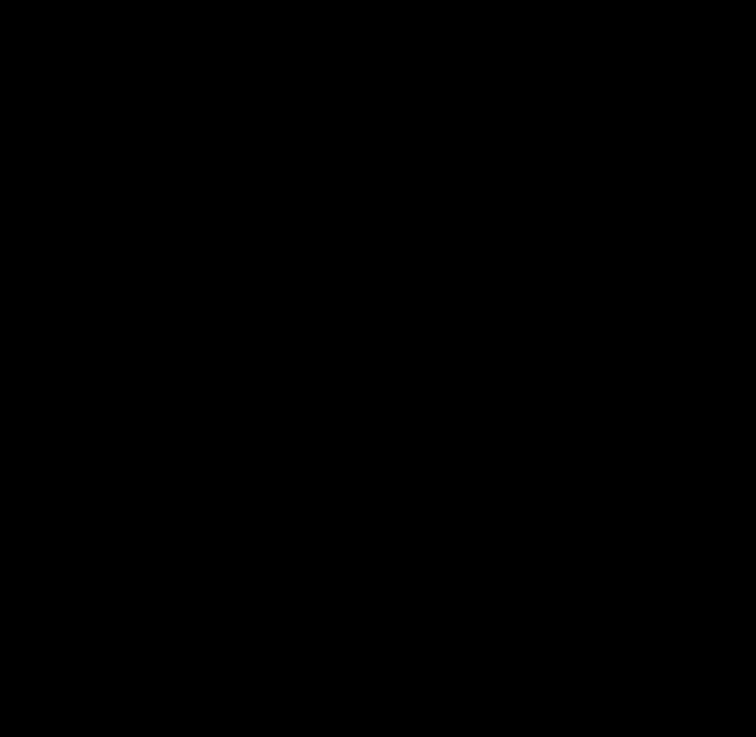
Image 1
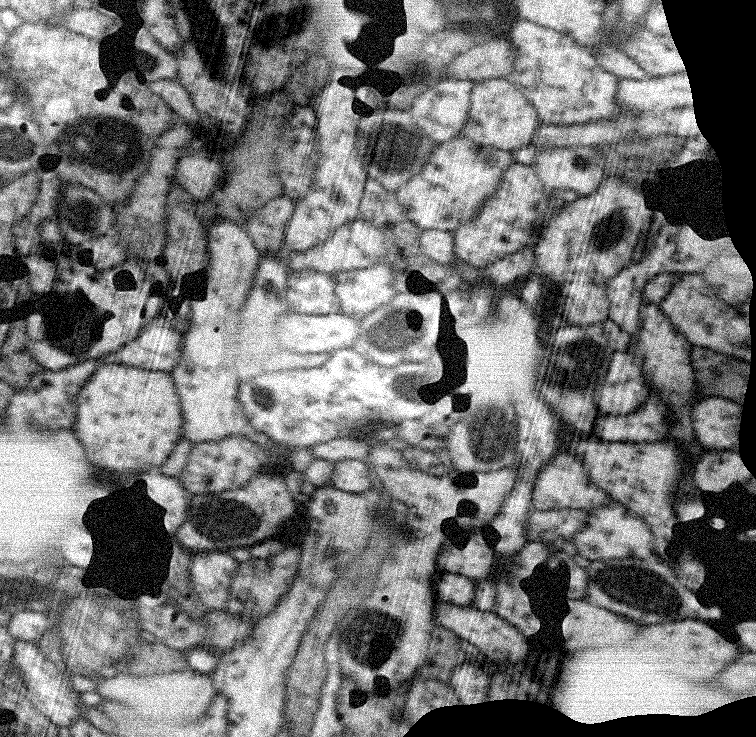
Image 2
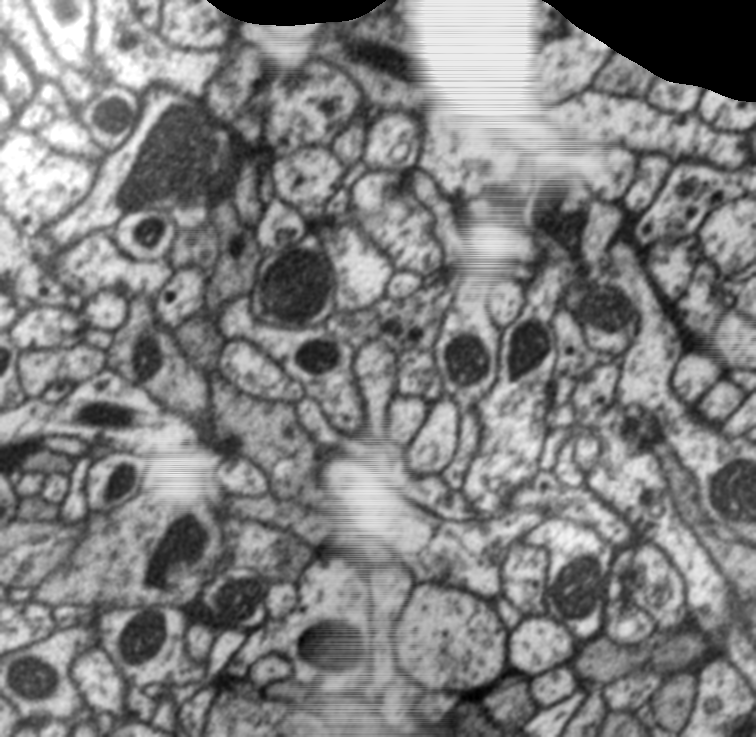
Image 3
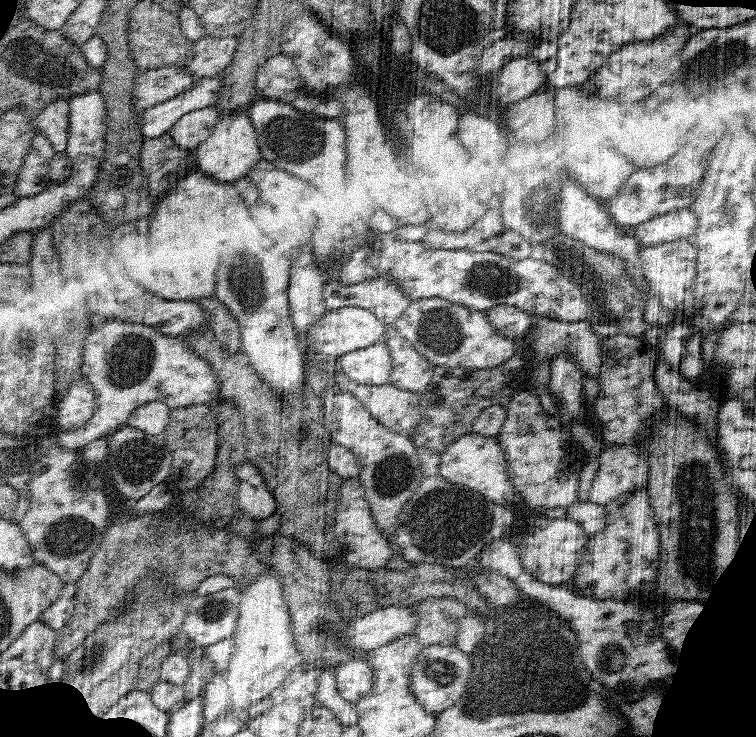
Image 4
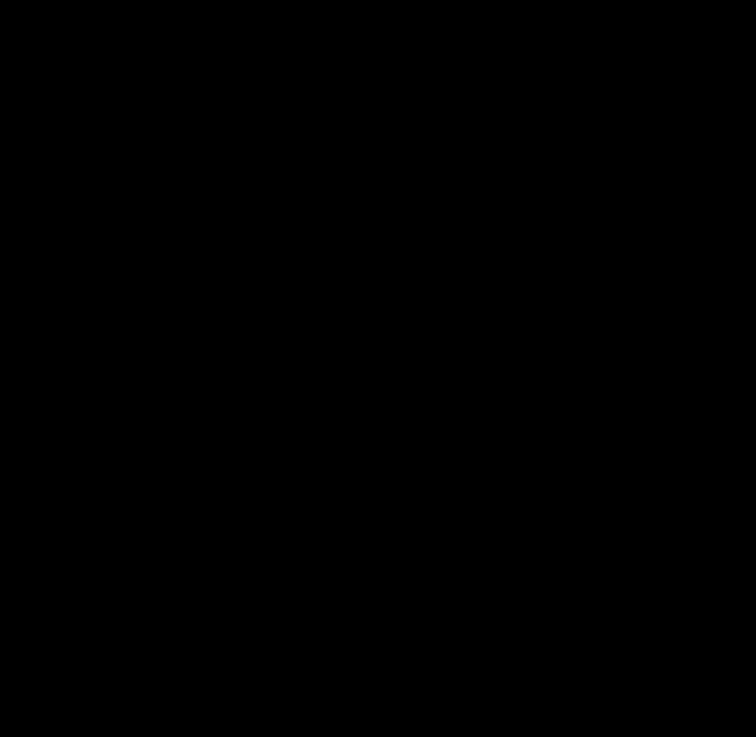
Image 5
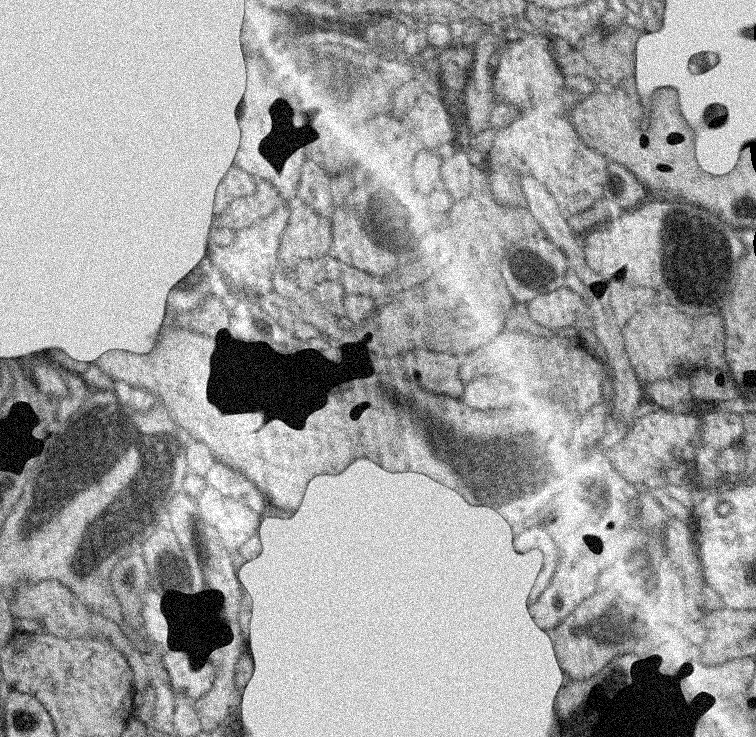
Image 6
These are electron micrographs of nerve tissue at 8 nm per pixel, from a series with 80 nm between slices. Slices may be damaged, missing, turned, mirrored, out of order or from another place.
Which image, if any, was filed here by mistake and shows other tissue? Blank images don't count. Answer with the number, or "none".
6

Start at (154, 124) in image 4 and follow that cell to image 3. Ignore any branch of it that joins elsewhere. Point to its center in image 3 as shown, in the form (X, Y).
(546, 728)

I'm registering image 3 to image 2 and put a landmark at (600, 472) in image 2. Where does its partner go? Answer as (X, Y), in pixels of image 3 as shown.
(674, 220)

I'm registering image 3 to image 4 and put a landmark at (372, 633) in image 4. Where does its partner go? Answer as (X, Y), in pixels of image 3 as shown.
(163, 317)

